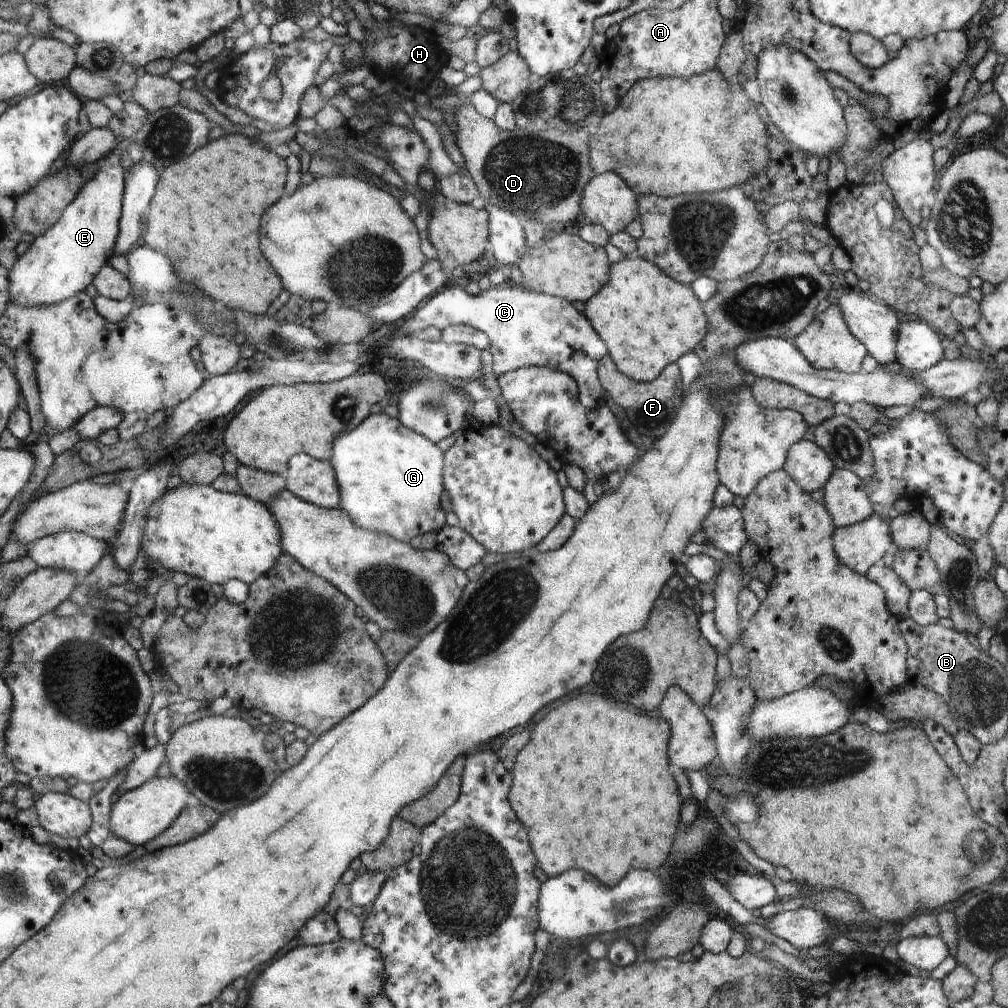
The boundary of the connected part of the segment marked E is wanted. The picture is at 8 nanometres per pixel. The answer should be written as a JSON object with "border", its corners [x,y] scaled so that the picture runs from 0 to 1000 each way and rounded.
{"border":[[[111,149],[103,155],[92,171],[91,178],[83,183],[82,189],[63,206],[62,214],[52,222],[44,233],[35,236],[28,249],[18,255],[11,269],[11,292],[12,299],[24,305],[50,304],[50,302],[63,301],[71,294],[85,289],[93,275],[98,271],[107,256],[111,254],[111,246],[114,246],[115,238],[118,237],[118,221],[121,217],[120,208],[122,204],[123,187],[125,187],[125,175],[123,167],[119,163],[119,150]]]}

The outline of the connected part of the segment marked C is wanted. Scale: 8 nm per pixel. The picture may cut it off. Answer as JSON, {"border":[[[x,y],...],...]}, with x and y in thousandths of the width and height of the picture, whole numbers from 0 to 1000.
{"border":[[[507,280],[477,289],[473,294],[463,292],[459,284],[447,284],[425,297],[414,312],[403,316],[401,325],[406,333],[423,323],[433,323],[438,328],[448,322],[463,322],[484,333],[492,372],[517,364],[548,365],[569,375],[574,383],[574,397],[581,406],[589,407],[599,398],[594,363],[604,351],[602,341],[563,298],[532,291]]]}

